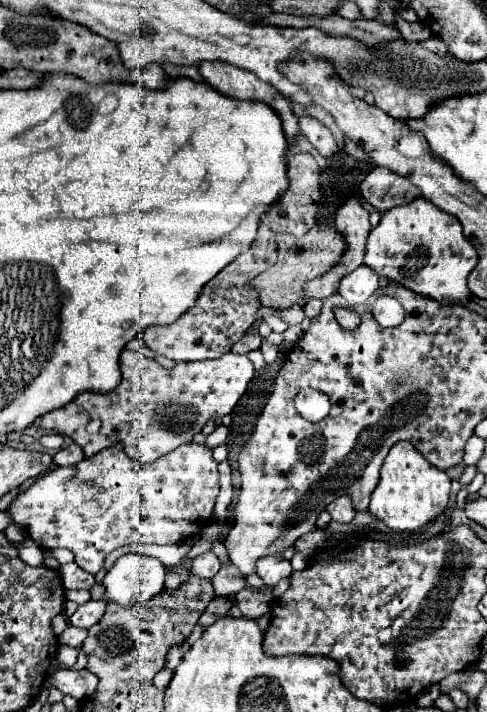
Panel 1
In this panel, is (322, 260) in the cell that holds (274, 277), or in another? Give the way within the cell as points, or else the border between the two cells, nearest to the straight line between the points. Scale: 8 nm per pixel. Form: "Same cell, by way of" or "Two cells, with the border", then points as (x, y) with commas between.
Same cell, by way of (298, 267)

